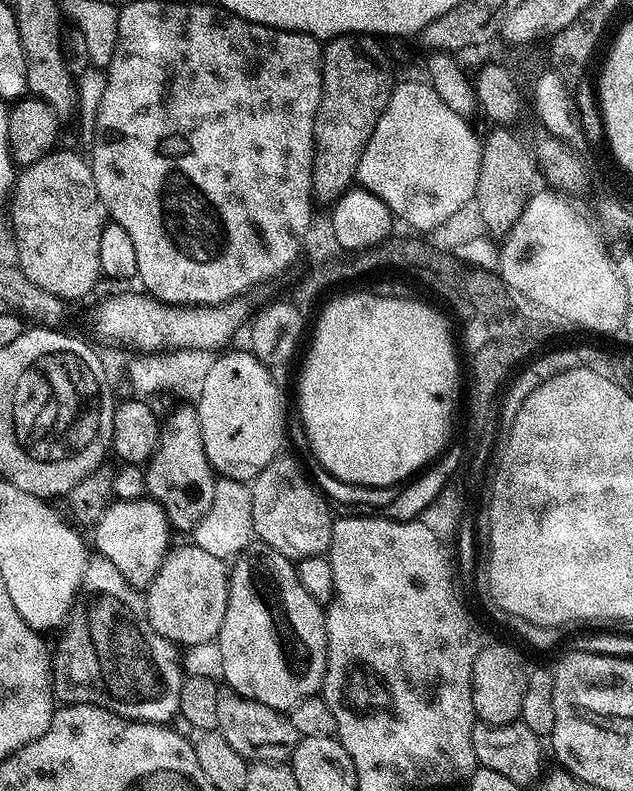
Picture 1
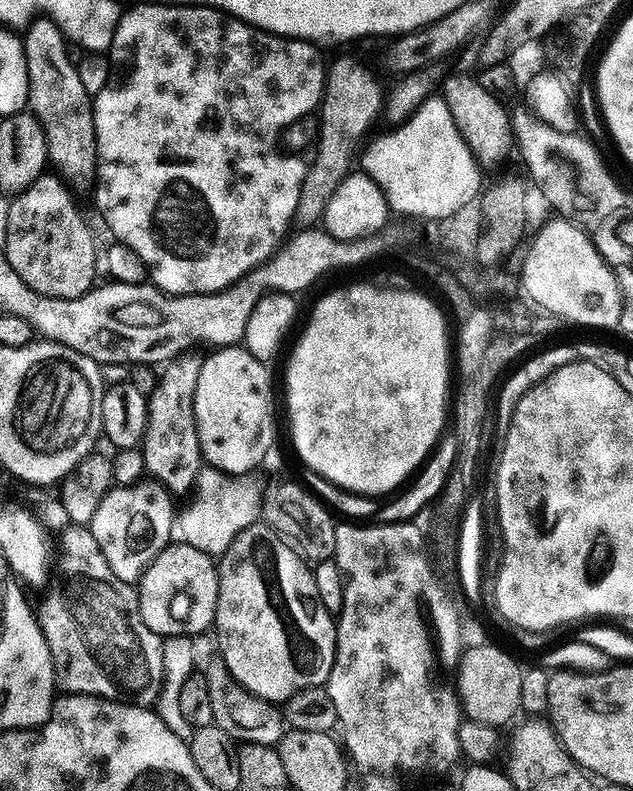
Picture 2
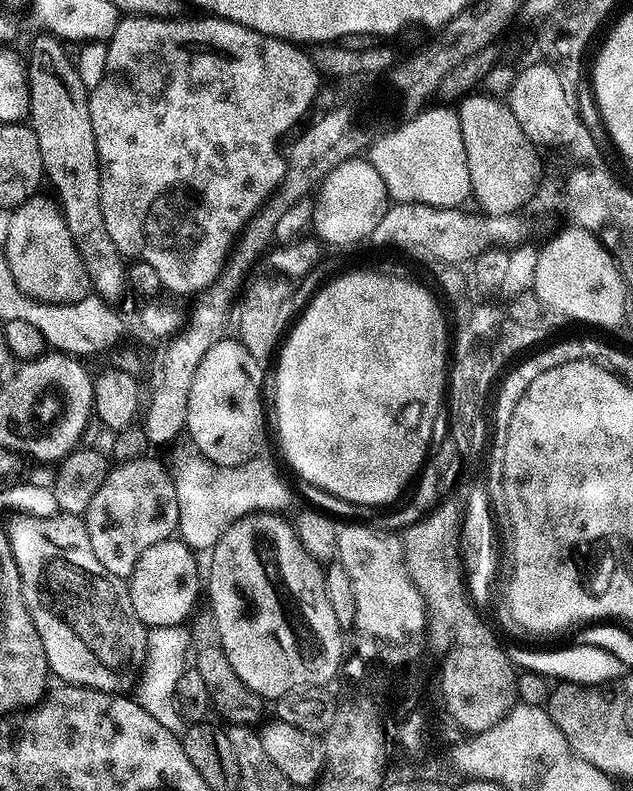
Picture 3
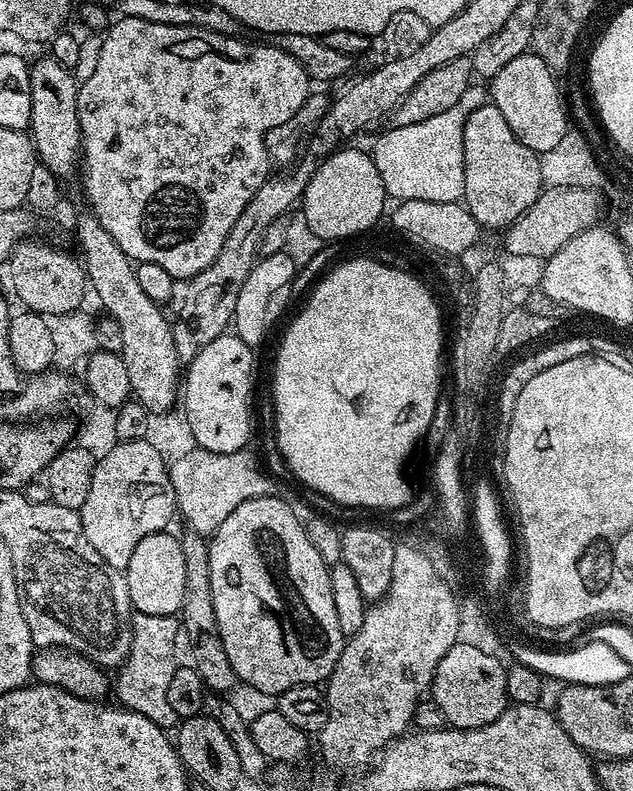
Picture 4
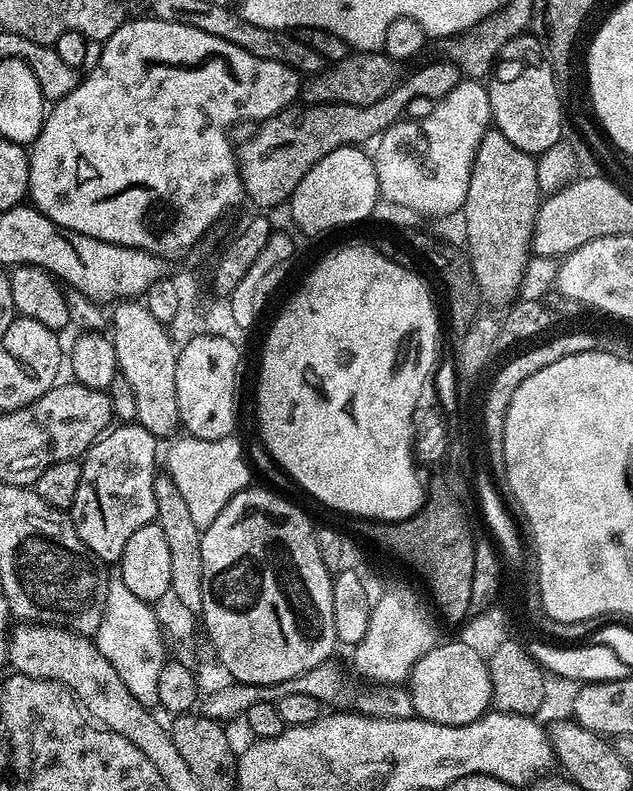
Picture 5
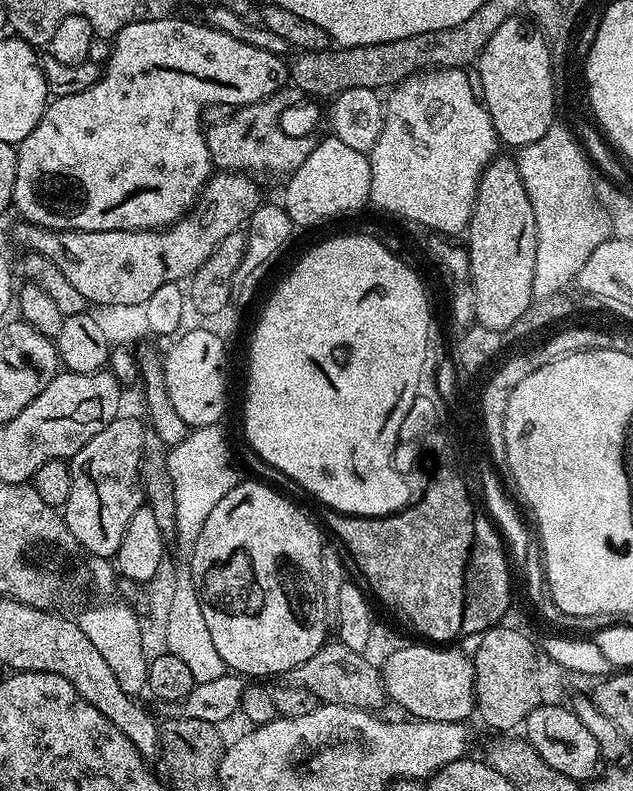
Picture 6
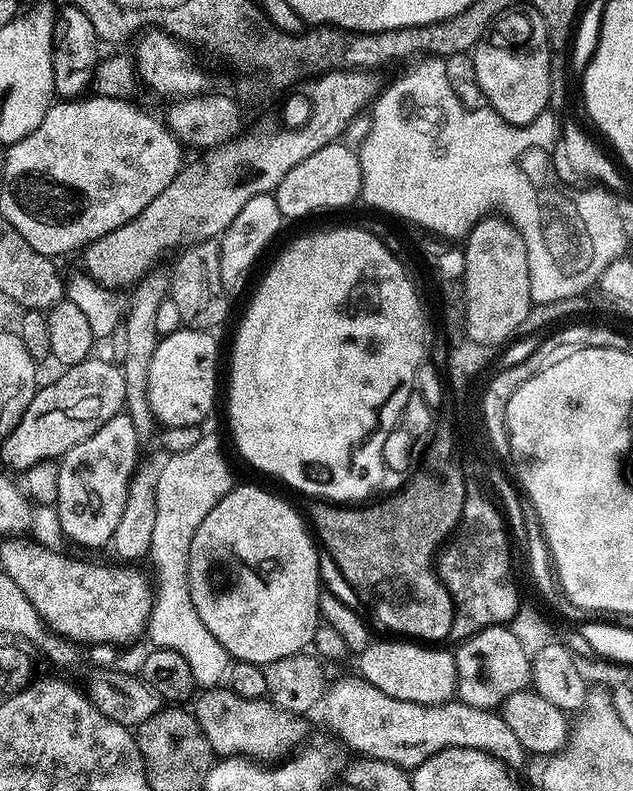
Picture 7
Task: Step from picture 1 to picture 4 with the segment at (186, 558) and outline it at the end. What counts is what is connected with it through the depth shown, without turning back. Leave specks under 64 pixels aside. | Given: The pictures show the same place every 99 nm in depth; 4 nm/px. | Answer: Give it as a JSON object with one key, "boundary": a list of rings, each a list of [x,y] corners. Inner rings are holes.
{"boundary":[[[165,530],[162,532],[155,532],[154,534],[146,534],[146,538],[142,538],[142,542],[138,542],[138,546],[134,546],[134,554],[130,557],[128,567],[123,569],[124,577],[128,583],[128,589],[130,590],[130,602],[133,609],[137,613],[142,615],[166,615],[176,616],[180,609],[184,607],[184,595],[186,594],[186,566],[184,565],[184,559],[182,558],[182,546],[180,545],[180,536],[174,534],[171,536],[171,531]]]}

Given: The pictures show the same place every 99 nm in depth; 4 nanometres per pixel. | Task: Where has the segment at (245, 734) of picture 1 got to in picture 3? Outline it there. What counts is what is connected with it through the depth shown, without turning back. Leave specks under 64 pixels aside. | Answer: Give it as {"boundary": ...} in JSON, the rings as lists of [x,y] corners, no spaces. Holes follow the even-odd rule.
{"boundary":[[[210,614],[199,616],[197,615],[190,624],[192,642],[196,647],[194,666],[206,682],[206,690],[212,703],[211,711],[217,712],[229,725],[259,725],[259,720],[264,716],[265,701],[254,690],[250,690],[250,686],[246,686],[246,682],[238,678],[234,666],[230,666],[230,658],[226,658],[226,650],[222,650],[220,645],[220,635],[214,618]]]}

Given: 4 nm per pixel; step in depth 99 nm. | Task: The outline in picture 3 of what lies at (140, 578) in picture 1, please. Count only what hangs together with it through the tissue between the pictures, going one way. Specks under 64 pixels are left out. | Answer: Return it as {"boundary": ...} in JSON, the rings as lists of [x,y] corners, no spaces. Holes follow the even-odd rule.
{"boundary":[[[145,454],[139,456],[137,460],[131,460],[125,464],[116,464],[109,471],[106,482],[102,482],[102,486],[98,486],[98,494],[94,494],[94,502],[90,502],[87,512],[82,517],[90,534],[90,546],[94,546],[94,554],[97,555],[98,562],[102,562],[102,566],[106,566],[106,570],[110,570],[110,574],[118,574],[125,578],[131,576],[134,566],[138,566],[138,558],[142,558],[144,551],[150,550],[150,546],[154,546],[154,542],[162,542],[163,540],[169,539],[177,531],[178,498],[176,497],[176,481],[171,471],[167,472],[158,461],[151,460],[150,457],[151,455]]]}

